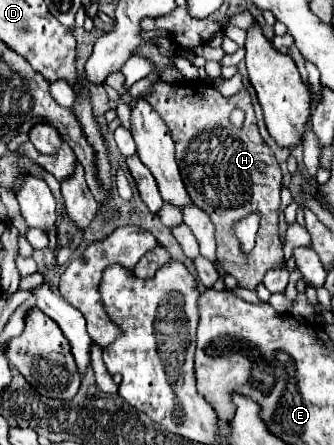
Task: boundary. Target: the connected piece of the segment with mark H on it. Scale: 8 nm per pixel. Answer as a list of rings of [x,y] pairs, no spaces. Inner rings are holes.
[[[156,80],[152,84],[152,92],[142,94],[142,98],[146,98],[146,102],[150,102],[166,122],[176,144],[176,162],[180,166],[184,186],[192,202],[202,208],[216,226],[218,260],[224,264],[228,274],[238,278],[242,288],[254,290],[268,270],[286,266],[286,260],[278,234],[282,174],[272,150],[258,132],[248,90],[240,90],[226,98],[202,80],[188,80],[178,86]],[[234,108],[244,110],[242,128],[236,128],[230,122],[230,112]],[[252,212],[260,212],[258,238],[252,252],[242,254],[238,238],[234,236],[234,222]]]

